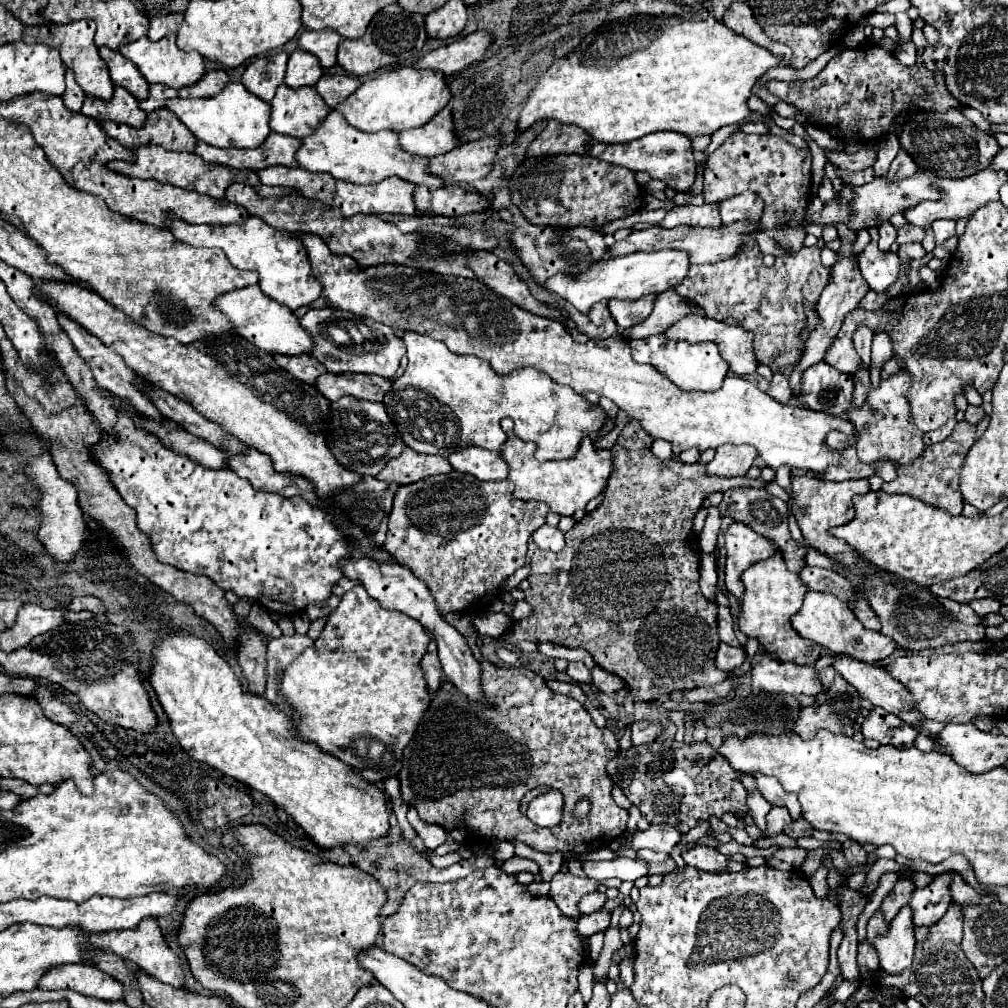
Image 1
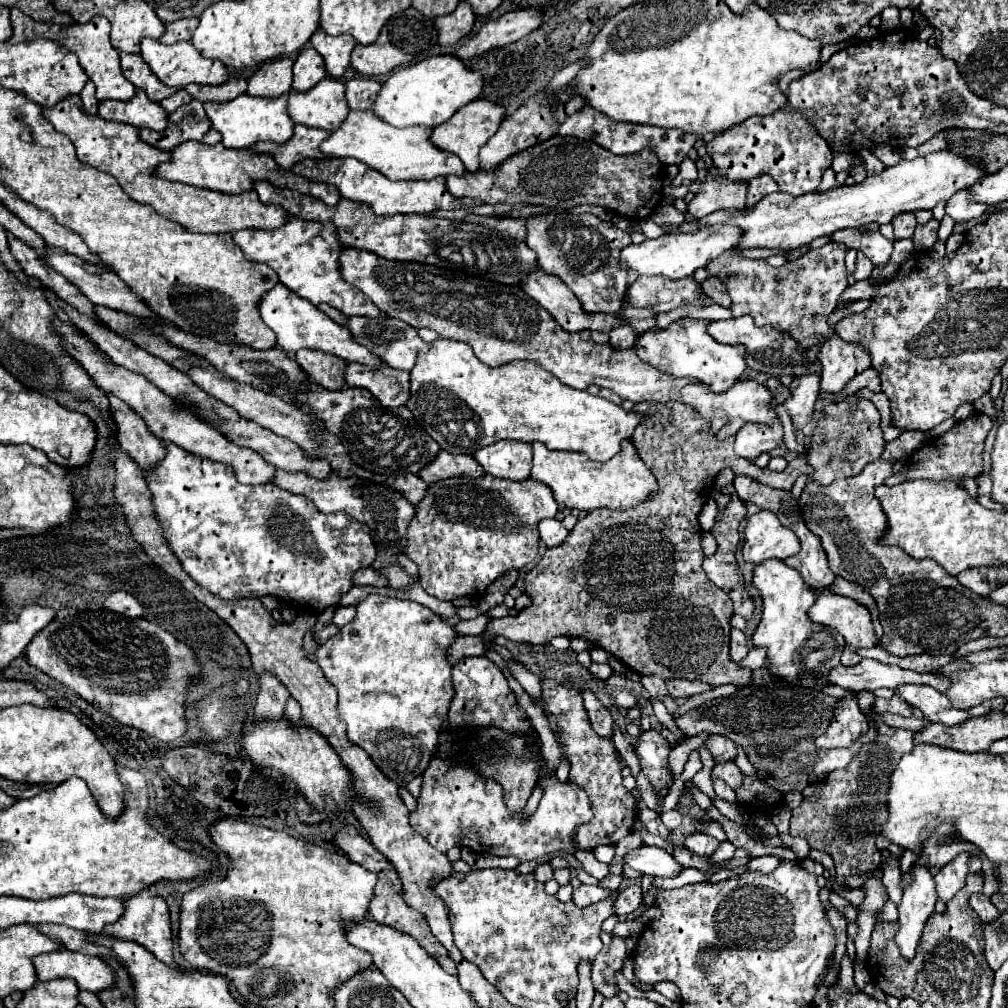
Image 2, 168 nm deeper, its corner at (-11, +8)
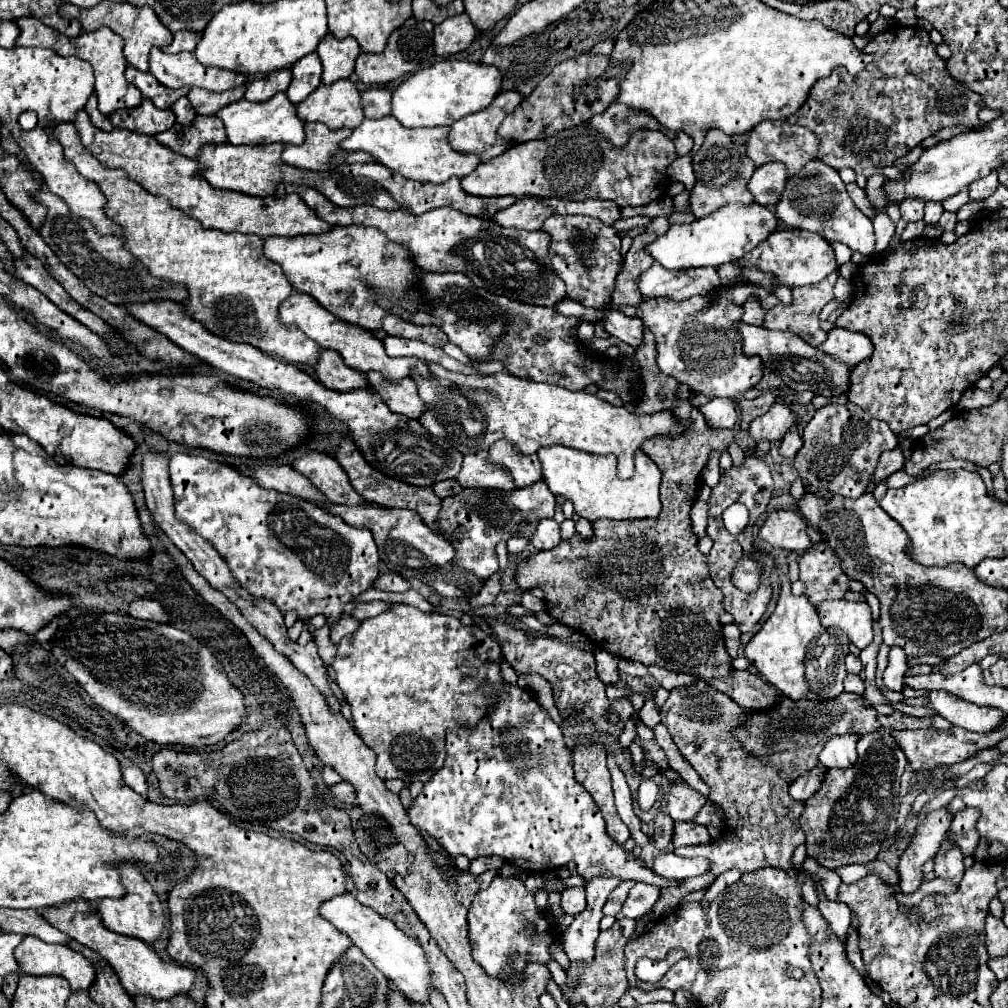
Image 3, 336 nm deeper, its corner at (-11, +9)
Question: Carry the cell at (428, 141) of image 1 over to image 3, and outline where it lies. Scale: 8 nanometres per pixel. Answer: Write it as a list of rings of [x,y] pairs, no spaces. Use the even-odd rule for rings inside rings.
[[[504,91],[504,93],[500,93],[500,95],[492,101],[492,105],[488,105],[486,109],[476,111],[476,113],[472,113],[472,115],[468,115],[468,117],[462,117],[460,121],[452,123],[450,133],[448,133],[448,135],[450,135],[448,141],[452,143],[452,149],[456,149],[456,151],[460,151],[460,153],[468,153],[468,155],[478,155],[482,163],[488,161],[488,159],[492,159],[492,157],[498,157],[500,153],[504,153],[510,145],[508,145],[508,141],[500,139],[496,131],[498,131],[500,123],[504,121],[504,117],[506,117],[508,113],[512,113],[520,101],[522,101],[520,93],[516,93],[516,91]]]

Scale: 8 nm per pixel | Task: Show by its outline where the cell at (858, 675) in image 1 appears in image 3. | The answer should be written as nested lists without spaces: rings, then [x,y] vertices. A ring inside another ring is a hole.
[[[928,691],[926,693],[926,707],[938,713],[940,717],[948,719],[952,725],[976,731],[976,733],[988,733],[988,729],[996,729],[1000,725],[1004,713],[1000,709],[992,707],[980,707],[972,705],[956,695],[944,693],[944,691]]]

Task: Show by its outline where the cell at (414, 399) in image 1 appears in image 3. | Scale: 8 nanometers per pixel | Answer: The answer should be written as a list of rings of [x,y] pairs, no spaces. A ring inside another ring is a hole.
[[[426,365],[430,369],[430,377],[420,377],[420,373],[412,371],[418,395],[426,405],[426,411],[418,421],[424,425],[424,429],[428,429],[428,433],[448,441],[462,455],[478,453],[498,439],[512,441],[522,453],[528,455],[536,453],[540,447],[560,443],[594,455],[614,453],[618,457],[618,475],[620,479],[626,479],[634,473],[634,451],[640,449],[644,439],[656,435],[674,437],[684,431],[670,411],[634,415],[624,407],[612,407],[596,395],[520,379],[510,373],[462,375],[448,371],[442,365]],[[436,379],[450,379],[452,385],[440,385]]]

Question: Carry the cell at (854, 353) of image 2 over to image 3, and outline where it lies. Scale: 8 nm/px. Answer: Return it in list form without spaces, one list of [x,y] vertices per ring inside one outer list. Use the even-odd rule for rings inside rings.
[[[834,327],[828,333],[828,339],[818,349],[828,353],[832,359],[848,365],[850,369],[854,369],[858,363],[868,359],[874,351],[872,341],[866,335],[852,333],[840,327]]]

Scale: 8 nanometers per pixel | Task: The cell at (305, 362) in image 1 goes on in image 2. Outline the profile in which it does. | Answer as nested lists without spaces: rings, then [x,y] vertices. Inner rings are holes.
[[[298,350],[296,362],[322,388],[326,390],[346,388],[346,382],[344,382],[346,362],[342,358],[336,358],[332,354],[322,354],[320,350]]]

